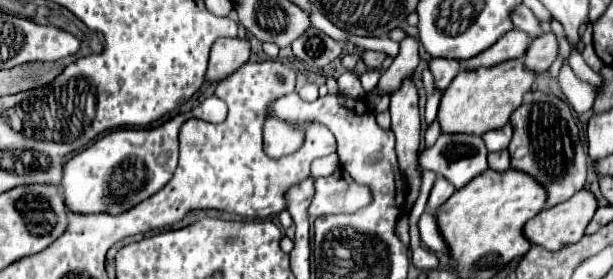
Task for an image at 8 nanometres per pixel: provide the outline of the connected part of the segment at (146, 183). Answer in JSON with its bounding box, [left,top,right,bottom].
[63,96,227,214]

